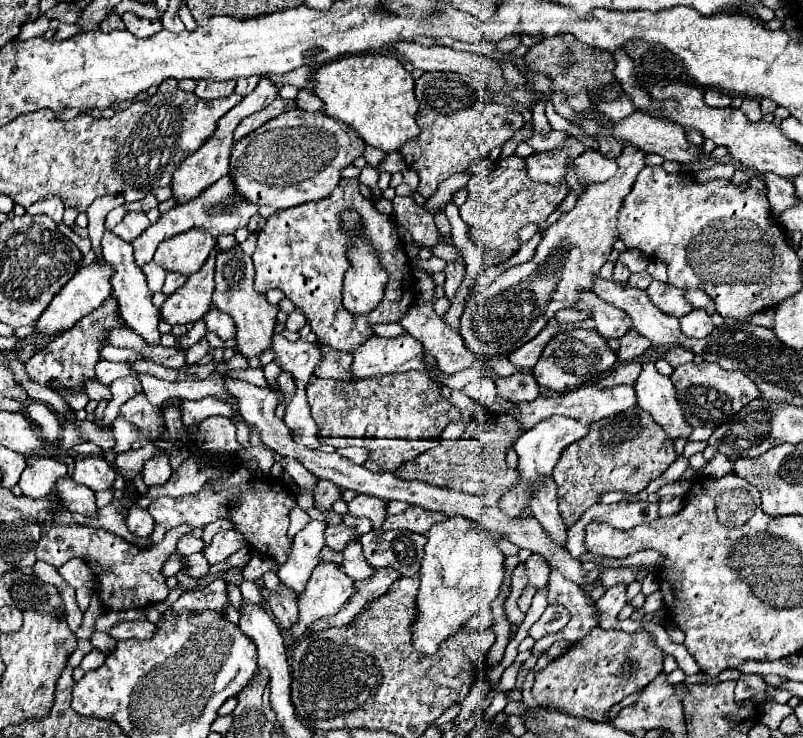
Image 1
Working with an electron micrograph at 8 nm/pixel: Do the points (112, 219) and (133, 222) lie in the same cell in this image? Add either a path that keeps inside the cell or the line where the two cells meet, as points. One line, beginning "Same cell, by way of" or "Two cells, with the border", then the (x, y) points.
Two cells, with the border (113, 231), (114, 227), (116, 227), (116, 225), (118, 225), (118, 223), (120, 223), (120, 221), (124, 219), (126, 213), (129, 212)

